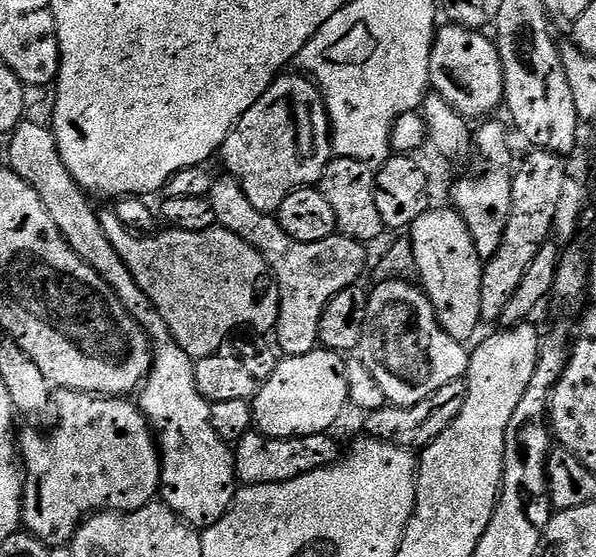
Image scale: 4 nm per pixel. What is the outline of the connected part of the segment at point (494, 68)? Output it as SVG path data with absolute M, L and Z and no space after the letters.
M443 24L438 27L431 53L431 86L434 93L445 96L455 111L468 120L494 115L491 113L505 102L499 47L485 35L477 30L466 30L464 26Z

